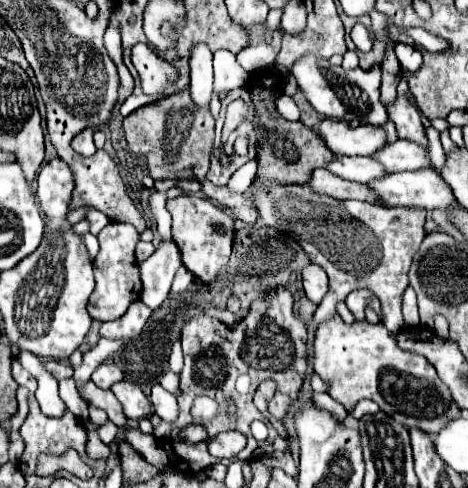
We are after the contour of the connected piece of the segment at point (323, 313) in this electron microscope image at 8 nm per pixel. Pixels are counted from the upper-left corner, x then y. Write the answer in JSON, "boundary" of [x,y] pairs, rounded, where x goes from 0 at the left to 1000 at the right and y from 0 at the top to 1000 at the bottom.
{"boundary":[[[545,363],[536,375],[536,412],[558,453],[571,465],[622,482],[660,523],[665,539],[686,543],[703,564],[703,596],[673,637],[677,662],[707,654],[720,617],[733,617],[748,598],[793,592],[797,605],[814,613],[823,645],[818,666],[835,682],[853,682],[865,666],[857,650],[857,605],[874,584],[870,559],[878,535],[908,486],[908,432],[793,424],[793,416],[776,412],[724,412],[673,395],[660,379],[575,379],[558,387],[553,371],[558,367]]]}

